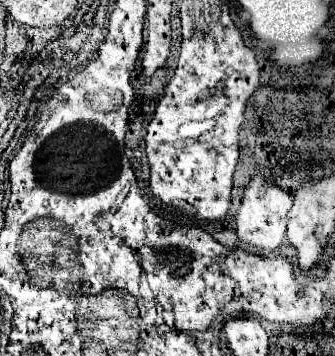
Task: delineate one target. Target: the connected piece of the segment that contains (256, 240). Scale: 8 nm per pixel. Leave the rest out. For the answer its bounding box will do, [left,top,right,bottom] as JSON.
[237,176,293,252]

